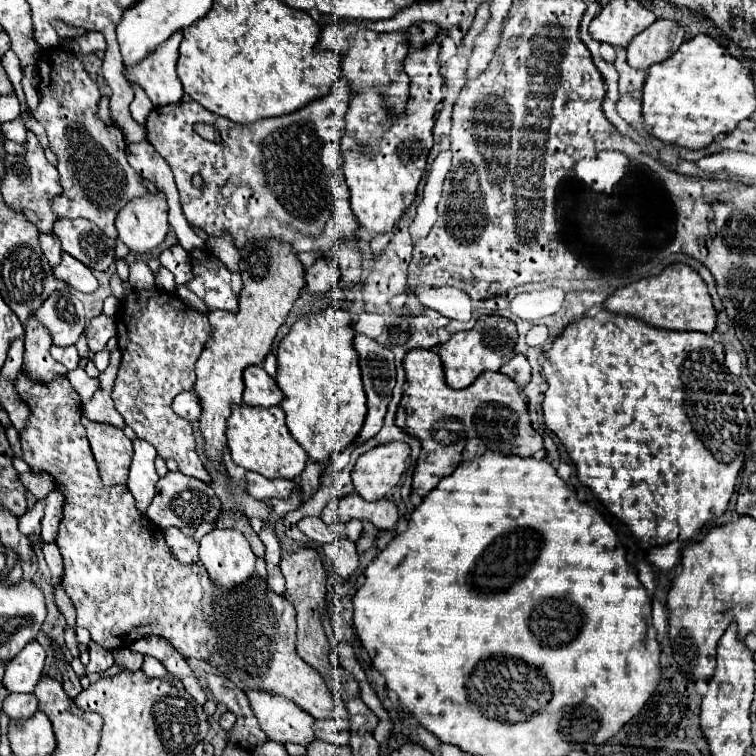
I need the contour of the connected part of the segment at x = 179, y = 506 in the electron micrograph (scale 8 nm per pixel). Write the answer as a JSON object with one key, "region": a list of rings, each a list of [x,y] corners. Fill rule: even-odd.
{"region":[[[167,473],[167,477],[159,479],[157,483],[157,491],[153,497],[153,503],[147,509],[147,517],[159,525],[161,529],[165,527],[199,527],[201,523],[211,523],[219,517],[219,499],[213,493],[213,489],[199,481],[199,479],[191,479],[183,473]]]}

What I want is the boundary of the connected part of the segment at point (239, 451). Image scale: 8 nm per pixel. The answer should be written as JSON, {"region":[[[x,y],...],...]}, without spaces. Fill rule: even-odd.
{"region":[[[245,403],[231,407],[231,417],[227,419],[227,441],[231,459],[247,471],[257,471],[267,479],[299,479],[305,469],[307,453],[293,441],[283,409],[277,407],[249,407]]]}

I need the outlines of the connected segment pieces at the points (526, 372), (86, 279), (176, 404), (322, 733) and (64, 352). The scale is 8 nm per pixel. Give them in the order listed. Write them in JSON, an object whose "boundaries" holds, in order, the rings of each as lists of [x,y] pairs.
{"boundaries":[[[[515,353],[513,359],[501,367],[501,373],[509,375],[519,387],[525,387],[529,383],[529,377],[531,377],[531,365],[529,365],[525,355]]],[[[63,253],[61,265],[57,265],[53,273],[57,279],[69,283],[73,289],[83,293],[93,293],[99,287],[99,281],[95,279],[93,271],[87,265],[81,265],[81,261],[69,257],[67,253]]],[[[183,391],[183,393],[179,393],[179,395],[173,399],[173,411],[175,411],[179,417],[195,423],[195,421],[199,419],[199,415],[201,415],[201,405],[199,405],[199,401],[197,401],[197,395],[195,395],[193,391]]],[[[319,719],[315,721],[315,737],[327,743],[335,745],[349,745],[351,731],[349,731],[349,721],[341,719]]],[[[75,345],[73,347],[65,347],[65,349],[51,347],[51,355],[53,355],[53,359],[57,359],[59,363],[63,363],[71,371],[79,367],[79,353],[77,353]]]]}

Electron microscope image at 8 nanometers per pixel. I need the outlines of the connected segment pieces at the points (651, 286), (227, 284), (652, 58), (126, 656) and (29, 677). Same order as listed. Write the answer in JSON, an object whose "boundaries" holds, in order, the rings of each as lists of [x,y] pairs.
{"boundaries":[[[[673,263],[655,277],[645,277],[617,289],[607,297],[605,309],[621,315],[635,315],[653,327],[673,331],[701,331],[713,333],[717,323],[717,311],[709,295],[707,283],[685,263]]],[[[205,251],[191,253],[193,263],[193,279],[187,285],[209,311],[223,309],[237,313],[237,299],[243,287],[239,273],[231,273],[219,259]]],[[[657,19],[653,25],[649,25],[649,29],[645,29],[641,35],[633,37],[633,41],[627,45],[627,63],[633,69],[645,71],[653,63],[661,63],[661,61],[669,59],[683,41],[685,41],[685,29],[681,25],[677,25],[675,21],[669,21],[669,19]]],[[[117,649],[113,653],[113,659],[121,667],[121,671],[127,671],[127,673],[139,671],[141,663],[143,663],[143,655],[141,653],[133,653],[129,649]]],[[[31,641],[25,649],[5,665],[3,685],[11,693],[33,693],[39,677],[43,675],[47,653],[39,641]]]]}

